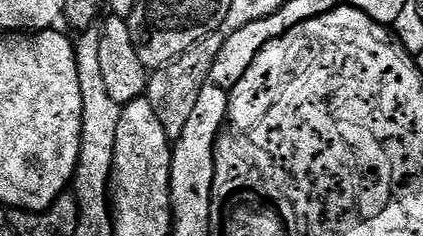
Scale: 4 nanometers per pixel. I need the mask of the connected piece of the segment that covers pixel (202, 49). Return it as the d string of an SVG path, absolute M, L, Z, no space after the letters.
M214 31L210 35L205 35L199 43L192 45L192 49L188 49L180 57L173 59L171 63L157 68L149 76L144 98L152 105L152 110L160 120L164 133L171 141L177 141L180 133L184 133L185 127L188 126L188 121L196 109L196 101L200 97L200 89L204 89L208 73L212 73L212 65L225 40L226 35L222 31Z

